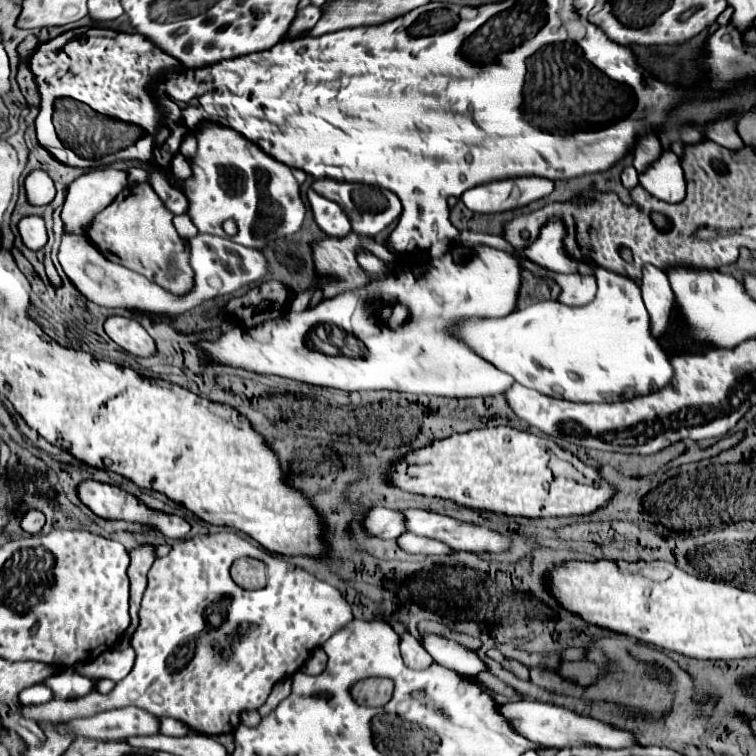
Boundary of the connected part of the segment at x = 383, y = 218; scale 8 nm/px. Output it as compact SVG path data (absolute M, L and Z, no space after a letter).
M320 179L312 183L312 189L316 193L320 193L322 197L328 197L336 203L340 203L344 207L344 211L348 213L350 221L352 221L352 231L374 237L376 233L380 233L382 229L386 229L392 221L396 221L402 213L402 203L398 199L396 193L392 193L390 189L382 189L382 187L372 187L372 185L362 185L362 183L344 183L344 181L332 181L332 179Z

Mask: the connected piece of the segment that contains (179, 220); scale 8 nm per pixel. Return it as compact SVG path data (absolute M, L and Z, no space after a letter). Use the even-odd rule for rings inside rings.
M176 215L174 217L174 227L176 227L176 231L184 239L190 239L190 237L196 237L198 235L198 229L196 229L196 225L192 225L192 221L190 221L188 215Z

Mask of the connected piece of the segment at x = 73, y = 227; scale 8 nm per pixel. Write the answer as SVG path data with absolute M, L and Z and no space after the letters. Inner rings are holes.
M96 169L90 171L82 177L78 177L66 193L66 201L64 201L64 209L62 209L62 221L64 221L64 229L70 229L70 233L82 233L82 237L86 237L86 225L90 225L90 221L102 211L106 209L106 205L110 205L110 201L114 201L114 197L118 197L118 193L122 193L122 189L126 189L128 185L128 173L120 171L120 169Z

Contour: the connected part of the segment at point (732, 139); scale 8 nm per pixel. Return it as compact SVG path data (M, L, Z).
M730 119L712 123L712 125L708 127L708 137L710 137L712 141L728 147L728 149L741 149L744 147L744 143L742 139L738 137L738 133L736 133L736 129L734 129L734 123L732 123Z

